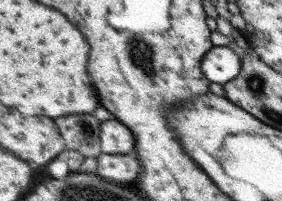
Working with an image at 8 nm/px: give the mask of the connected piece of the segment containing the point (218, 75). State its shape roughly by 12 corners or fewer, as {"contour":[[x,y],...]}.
{"contour":[[212,47],[200,60],[208,82],[222,86],[238,75],[238,55]]}

